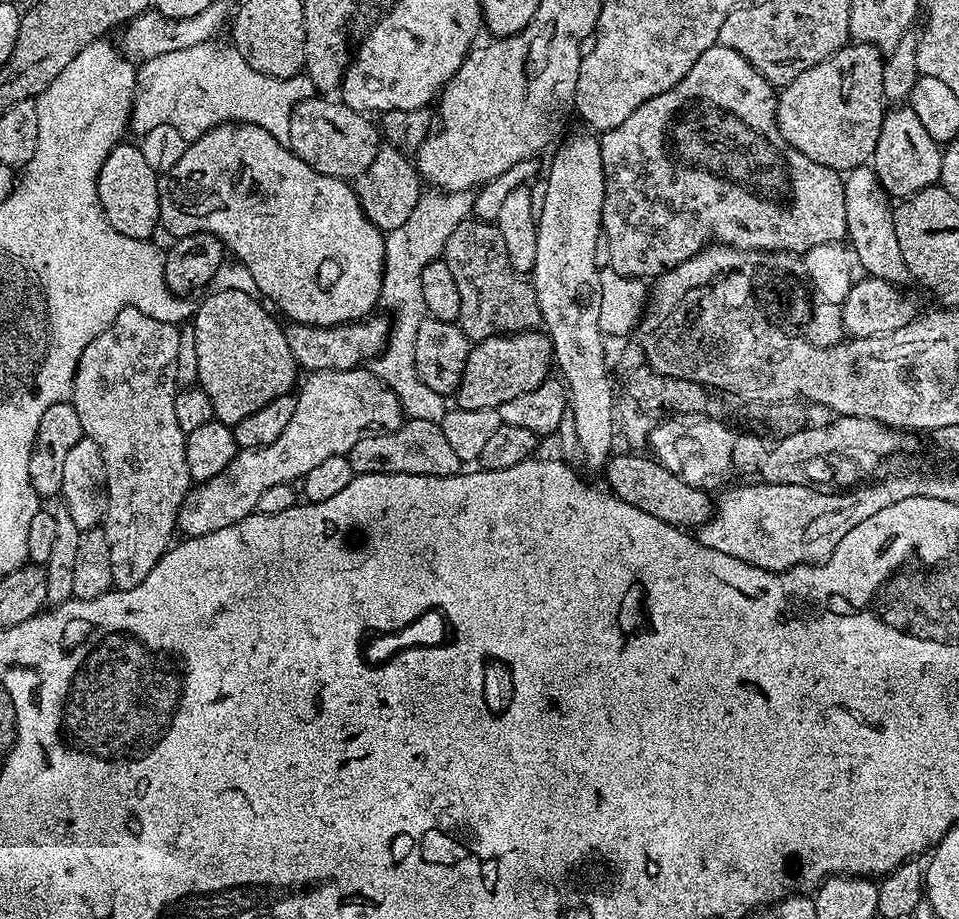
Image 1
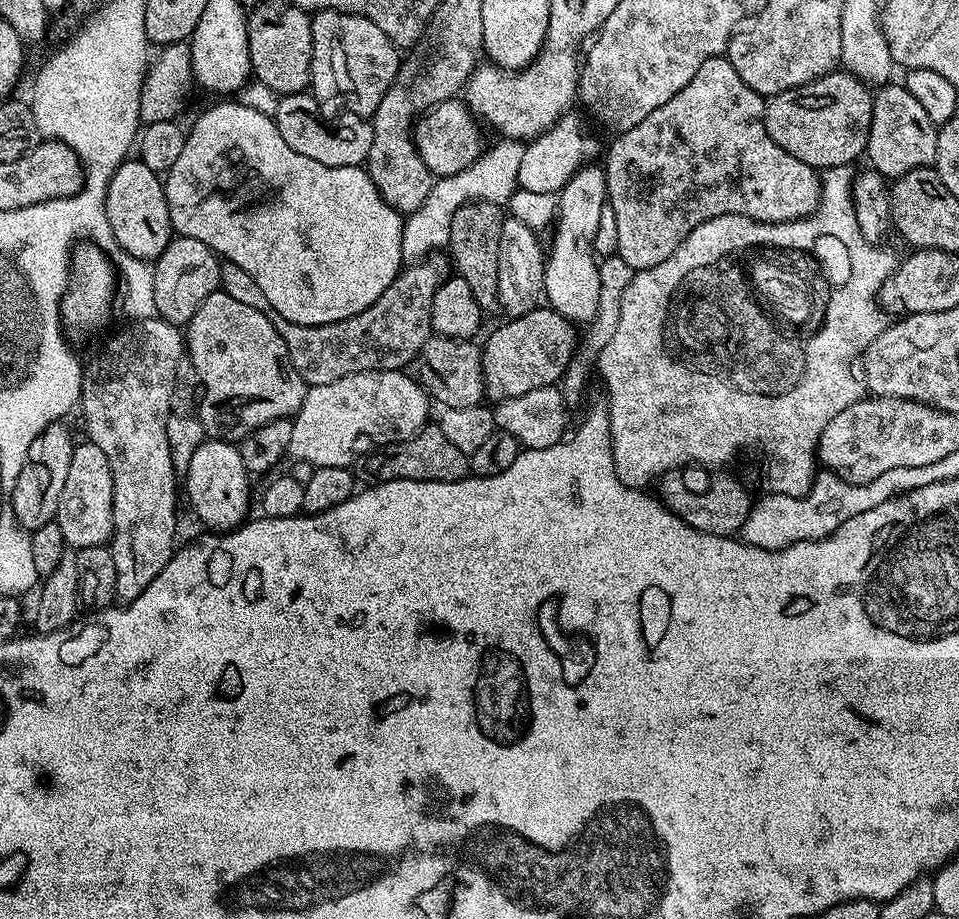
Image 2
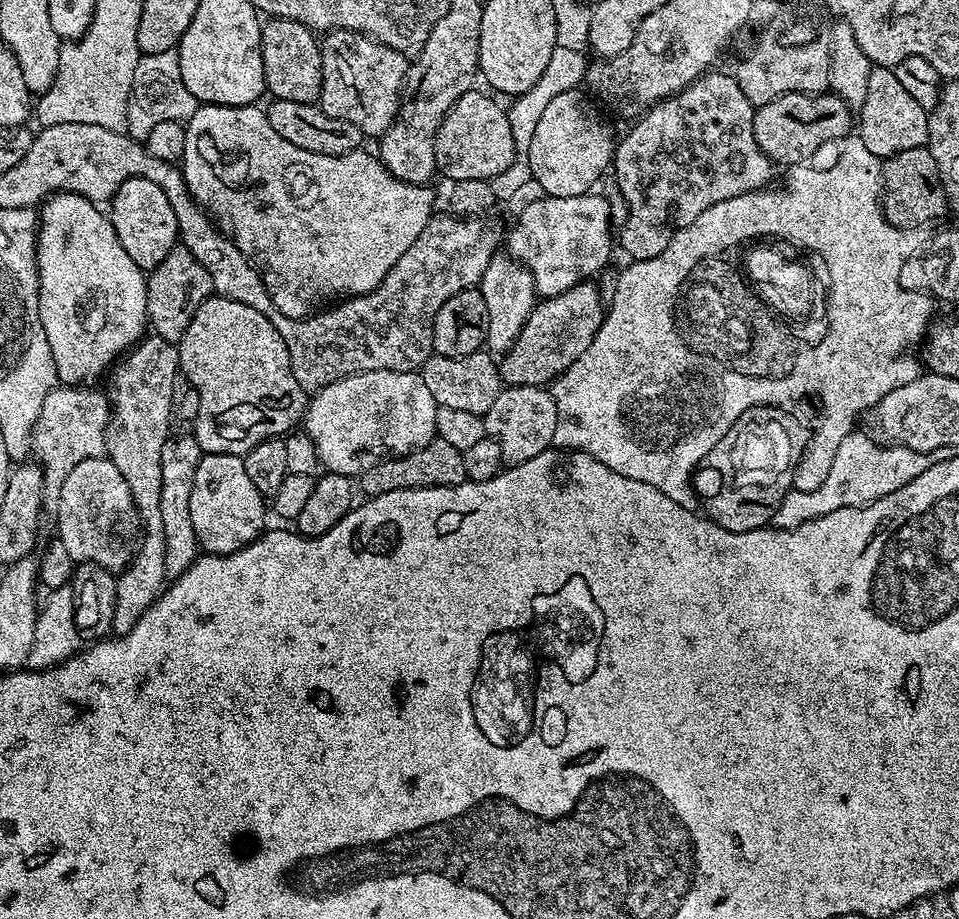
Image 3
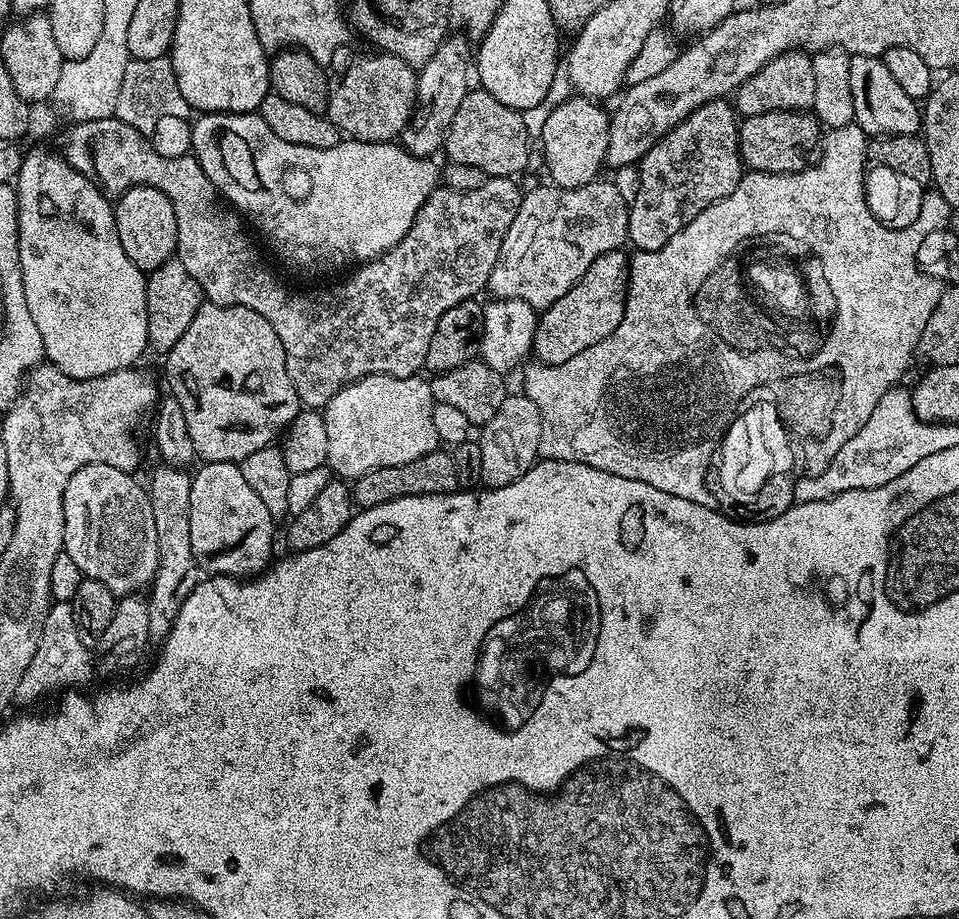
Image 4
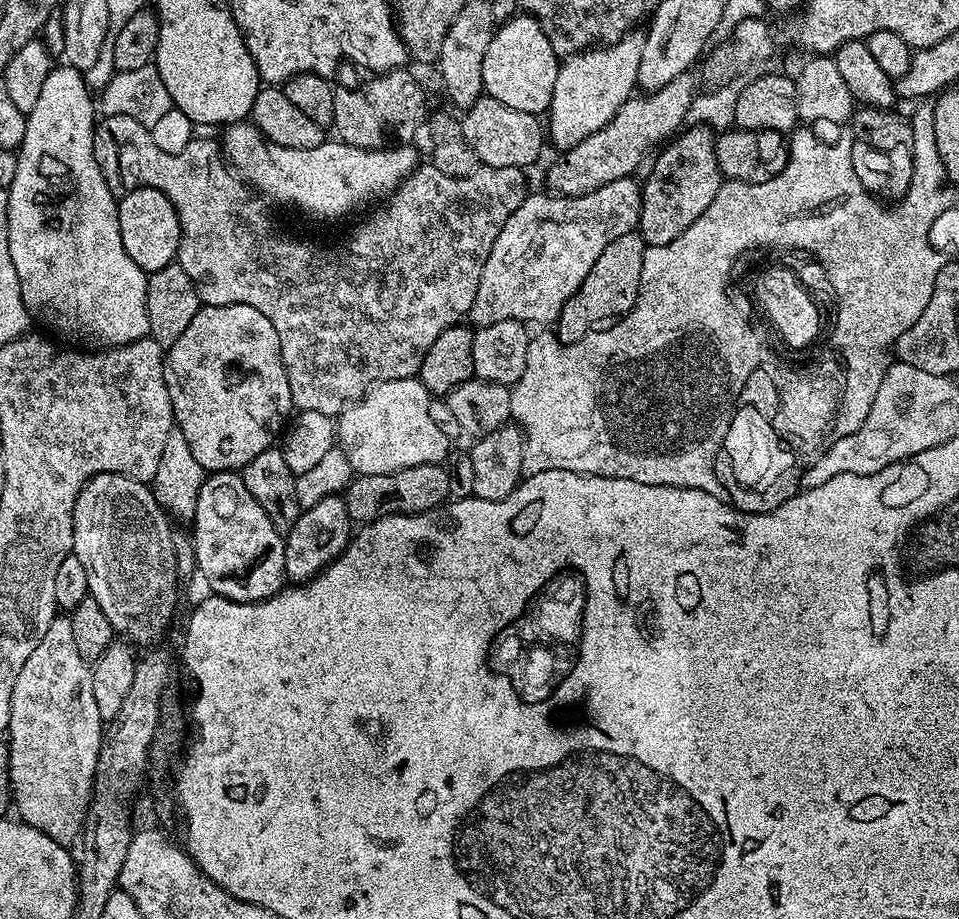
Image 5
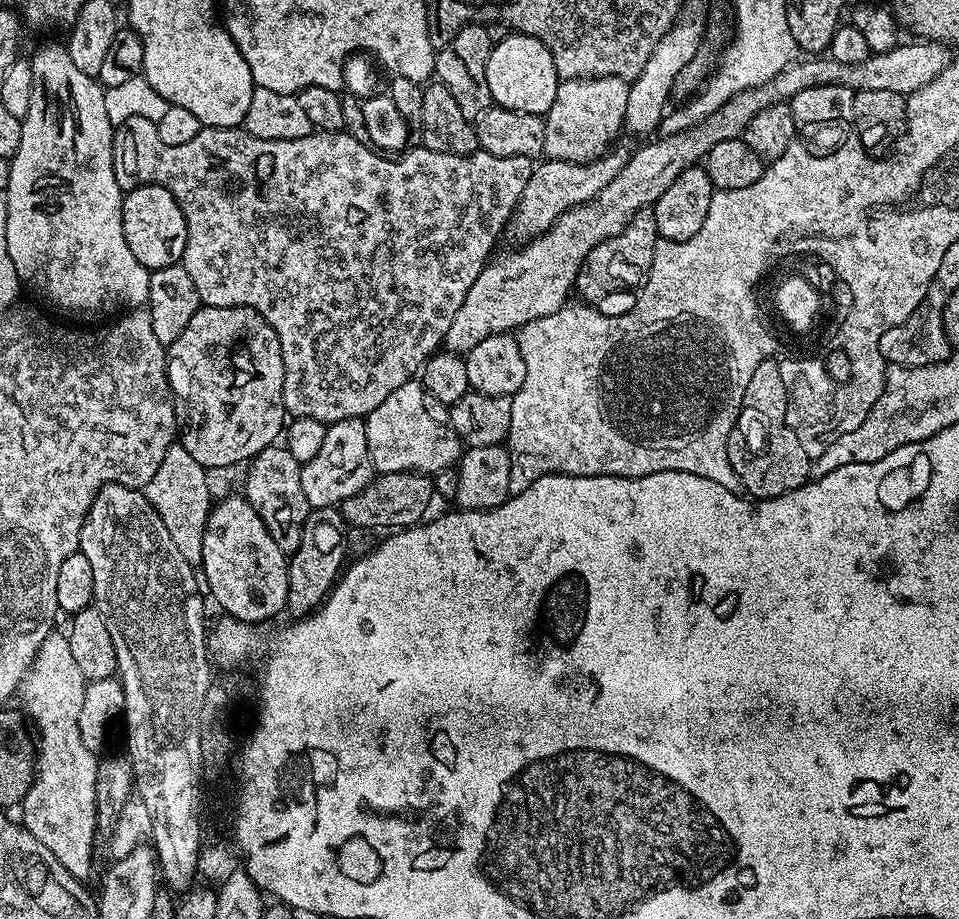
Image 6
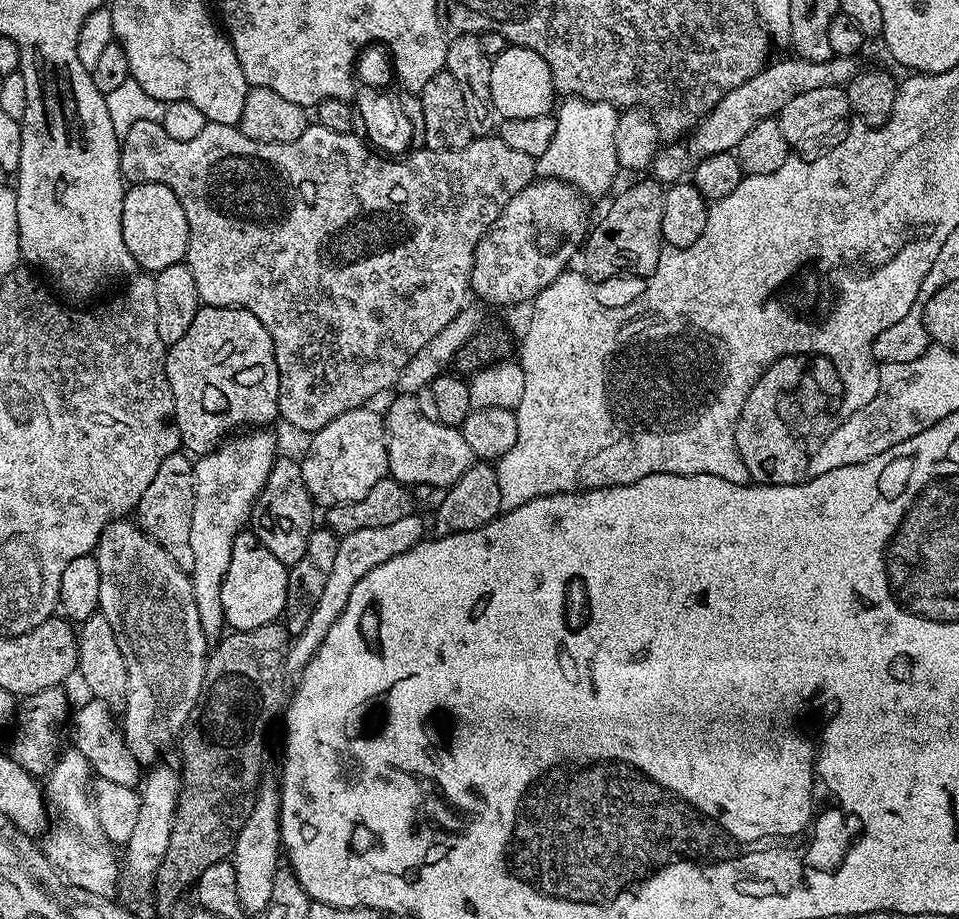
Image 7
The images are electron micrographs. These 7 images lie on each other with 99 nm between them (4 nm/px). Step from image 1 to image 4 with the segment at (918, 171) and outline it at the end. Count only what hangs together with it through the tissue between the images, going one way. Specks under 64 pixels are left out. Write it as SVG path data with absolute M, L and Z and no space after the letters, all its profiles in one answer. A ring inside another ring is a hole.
M852 56L848 61L850 66L850 98L854 98L854 114L852 115L854 123L862 131L864 131L865 137L879 138L882 136L915 136L921 131L922 128L922 108L917 101L910 98L910 94L906 94L906 90L902 90L902 86L898 86L898 81L890 74L890 70L886 70L883 59L879 56Z

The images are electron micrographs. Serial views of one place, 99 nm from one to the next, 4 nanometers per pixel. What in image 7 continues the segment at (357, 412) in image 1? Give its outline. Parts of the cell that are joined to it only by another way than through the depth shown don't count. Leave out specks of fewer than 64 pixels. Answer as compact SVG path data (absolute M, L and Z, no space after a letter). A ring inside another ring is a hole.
M400 394L397 397L389 406L388 413L385 411L382 416L391 479L405 486L429 484L451 488L474 463L470 446L466 446L466 438L462 438L459 428L451 428L439 420L425 418L422 410L418 410L415 395Z

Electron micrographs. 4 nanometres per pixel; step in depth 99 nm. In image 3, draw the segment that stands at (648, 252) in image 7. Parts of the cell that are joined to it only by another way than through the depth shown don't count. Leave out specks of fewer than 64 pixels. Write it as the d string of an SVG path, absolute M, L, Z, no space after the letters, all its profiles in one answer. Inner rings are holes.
M592 282L576 284L557 296L541 299L532 309L517 341L499 357L500 378L505 385L551 385L557 376L594 342L606 315L606 300Z

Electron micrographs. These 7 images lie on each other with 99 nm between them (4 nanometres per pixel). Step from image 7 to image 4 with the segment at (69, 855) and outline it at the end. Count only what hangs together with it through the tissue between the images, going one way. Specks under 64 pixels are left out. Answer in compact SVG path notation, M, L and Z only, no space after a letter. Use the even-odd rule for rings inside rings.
M56 602L48 609L46 622L42 626L42 638L38 642L38 650L34 650L34 658L30 658L30 666L26 666L26 674L18 682L15 703L32 704L51 692L63 693L65 690L76 690L92 676L94 672L94 660L89 645L78 638L78 626L76 625L76 611L71 603Z

